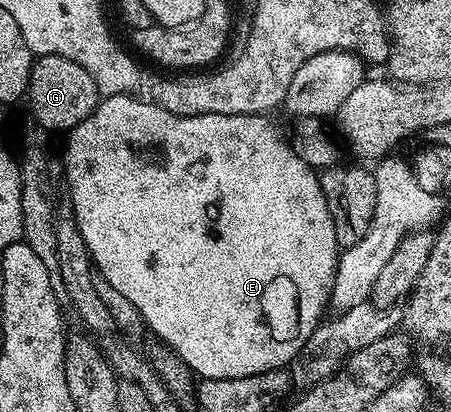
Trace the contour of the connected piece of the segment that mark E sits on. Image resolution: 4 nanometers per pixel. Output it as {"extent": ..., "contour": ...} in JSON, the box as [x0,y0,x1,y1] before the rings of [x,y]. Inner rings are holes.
{"extent":[63,94,341,379],"contour":[[[129,94],[100,98],[95,112],[65,135],[67,148],[63,151],[63,167],[71,186],[69,196],[93,267],[117,293],[123,293],[137,307],[149,331],[159,338],[156,340],[180,355],[196,376],[236,379],[271,373],[276,370],[274,367],[283,367],[287,362],[288,366],[319,327],[324,318],[323,310],[328,310],[341,254],[319,175],[297,157],[288,144],[286,147],[279,140],[278,133],[266,123],[263,115],[178,115],[161,109],[153,101],[142,103],[135,98],[139,97]]]}

